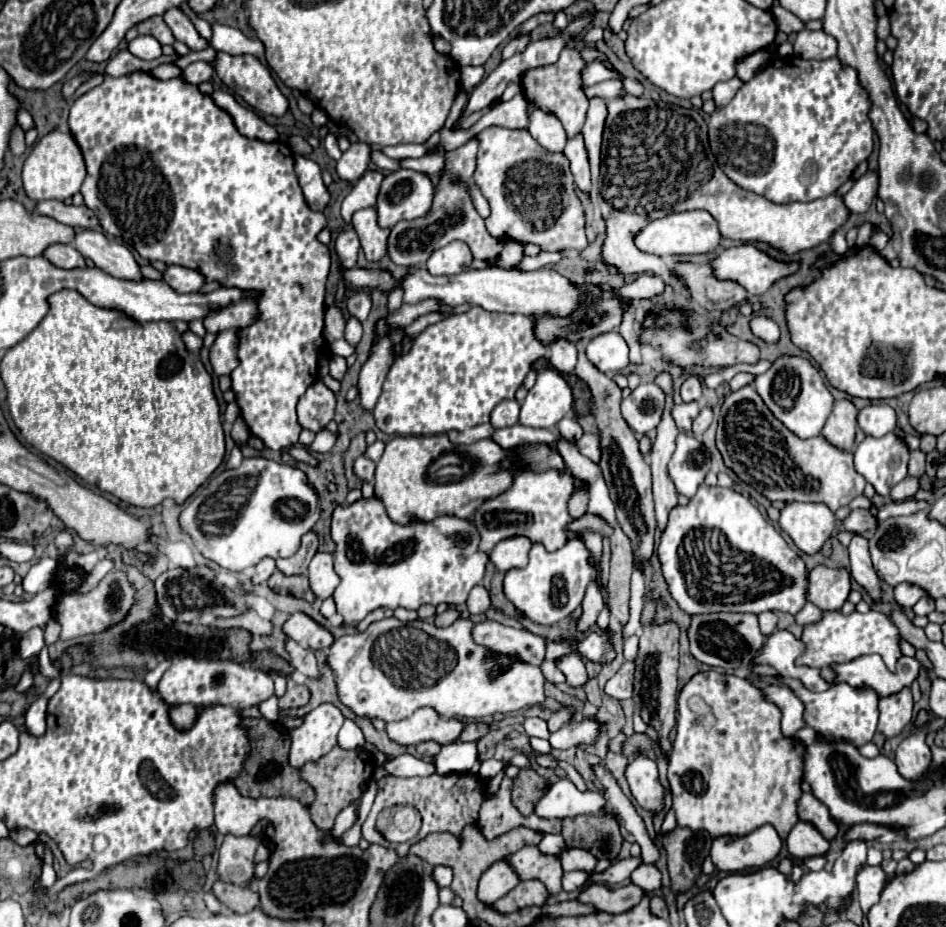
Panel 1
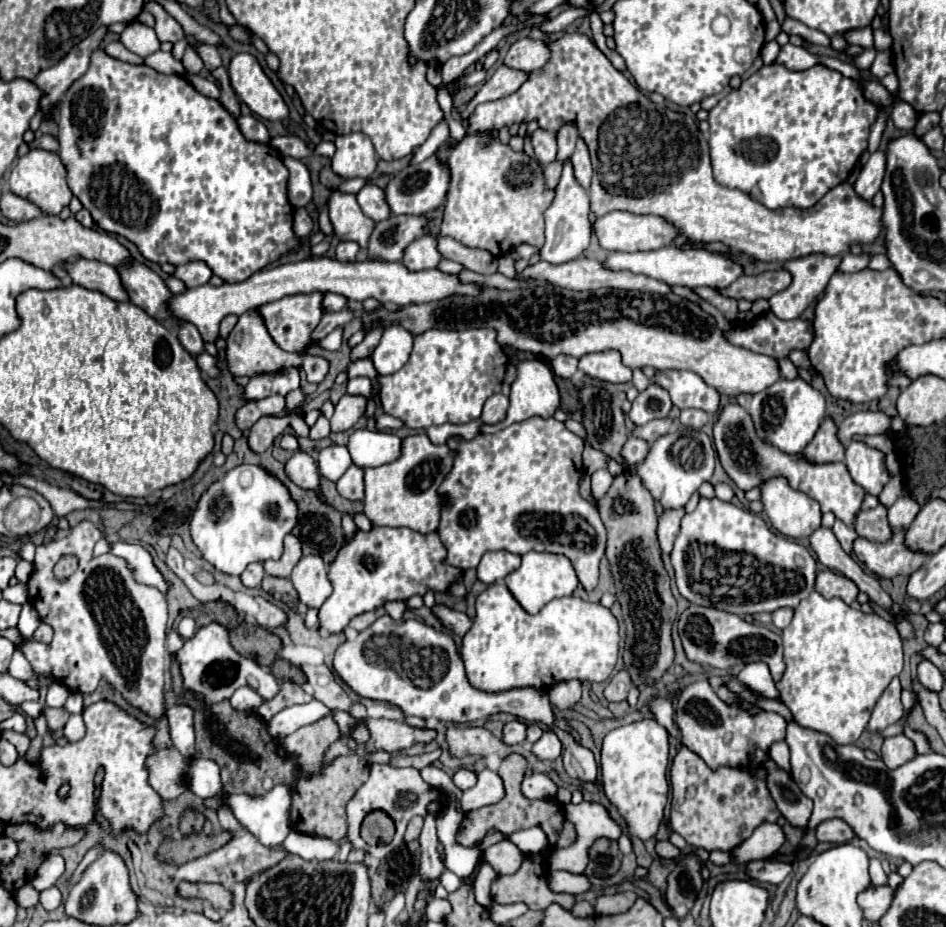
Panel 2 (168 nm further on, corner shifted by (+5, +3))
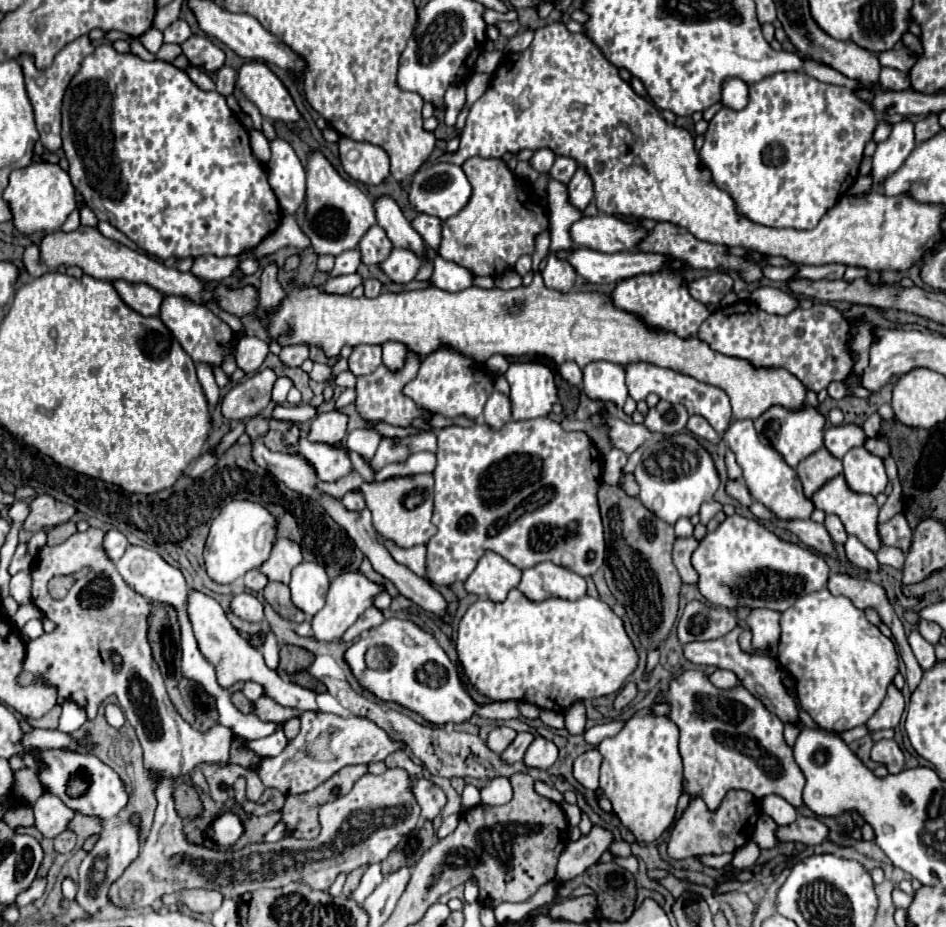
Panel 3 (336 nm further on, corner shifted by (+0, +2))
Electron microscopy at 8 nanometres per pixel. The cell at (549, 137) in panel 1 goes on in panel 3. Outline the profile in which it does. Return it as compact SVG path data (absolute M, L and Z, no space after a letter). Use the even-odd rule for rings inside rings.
M539 149L535 151L535 155L529 159L529 163L539 171L539 173L547 173L551 169L555 161L555 153L551 153L551 149Z

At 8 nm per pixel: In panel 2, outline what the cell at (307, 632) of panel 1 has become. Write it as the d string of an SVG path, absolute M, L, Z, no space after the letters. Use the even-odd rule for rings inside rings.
M258 596L256 602L258 602L258 606L260 606L260 610L258 610L258 614L256 614L256 622L258 622L262 628L284 626L284 622L286 622L286 614L284 614L278 606L270 604L270 602L264 600L262 596Z

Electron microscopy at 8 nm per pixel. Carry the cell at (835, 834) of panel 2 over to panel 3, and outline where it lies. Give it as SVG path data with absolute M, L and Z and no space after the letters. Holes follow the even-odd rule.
M797 817L795 823L789 827L777 829L779 841L801 841L805 845L819 845L825 843L829 837L829 827L815 817Z

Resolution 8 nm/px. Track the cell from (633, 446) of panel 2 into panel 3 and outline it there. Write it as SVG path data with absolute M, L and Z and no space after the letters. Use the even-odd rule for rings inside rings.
M611 449L609 455L605 457L603 469L601 469L603 483L617 485L617 481L621 479L621 469L625 467L625 463L627 463L627 455L621 449Z

